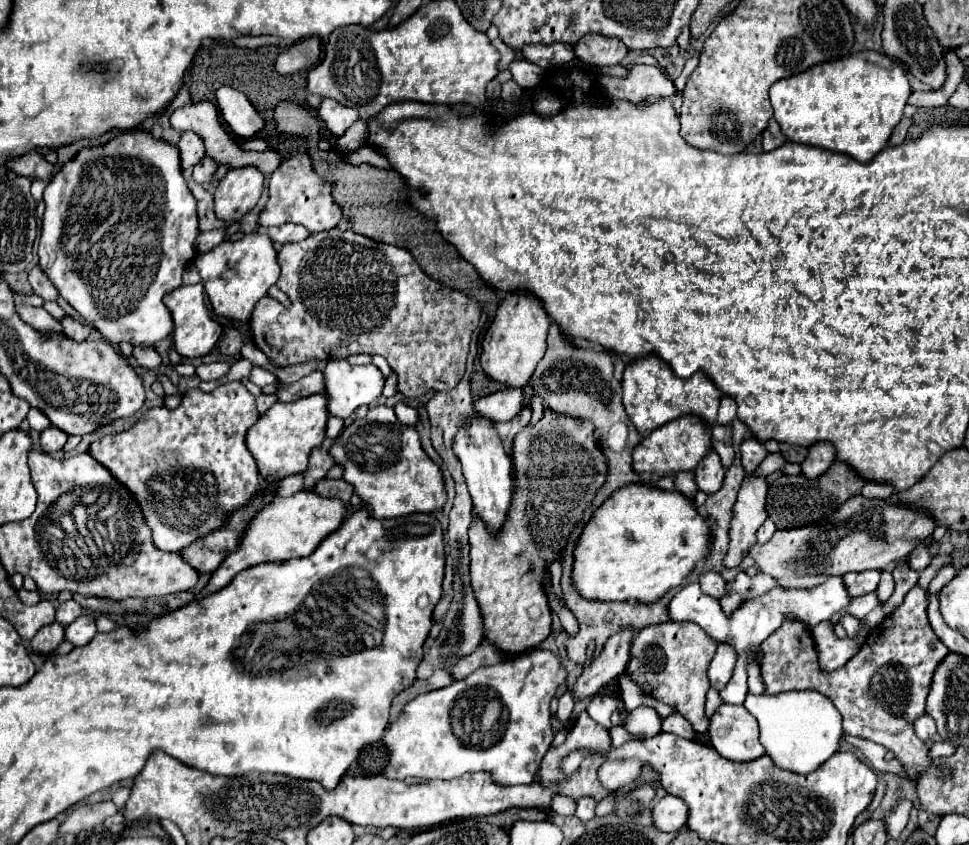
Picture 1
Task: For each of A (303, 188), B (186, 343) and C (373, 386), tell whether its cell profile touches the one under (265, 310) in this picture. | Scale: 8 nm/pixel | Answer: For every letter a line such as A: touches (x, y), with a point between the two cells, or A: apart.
A: touches (324, 230)
B: apart
C: touches (337, 358)

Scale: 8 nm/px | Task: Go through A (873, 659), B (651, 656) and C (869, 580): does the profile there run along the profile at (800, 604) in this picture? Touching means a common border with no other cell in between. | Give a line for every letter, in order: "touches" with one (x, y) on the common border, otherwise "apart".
A: touches (781, 625)
B: touches (699, 626)
C: touches (845, 588)

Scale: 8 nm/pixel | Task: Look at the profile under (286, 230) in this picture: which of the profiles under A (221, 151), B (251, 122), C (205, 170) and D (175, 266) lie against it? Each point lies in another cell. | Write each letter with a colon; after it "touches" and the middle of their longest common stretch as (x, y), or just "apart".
A: apart
B: apart
C: apart
D: apart

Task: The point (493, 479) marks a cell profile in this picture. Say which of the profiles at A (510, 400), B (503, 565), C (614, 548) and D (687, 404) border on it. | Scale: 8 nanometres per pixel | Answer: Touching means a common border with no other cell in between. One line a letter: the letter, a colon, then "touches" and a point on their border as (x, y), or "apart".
A: touches (484, 418)
B: touches (507, 511)
C: apart
D: apart

